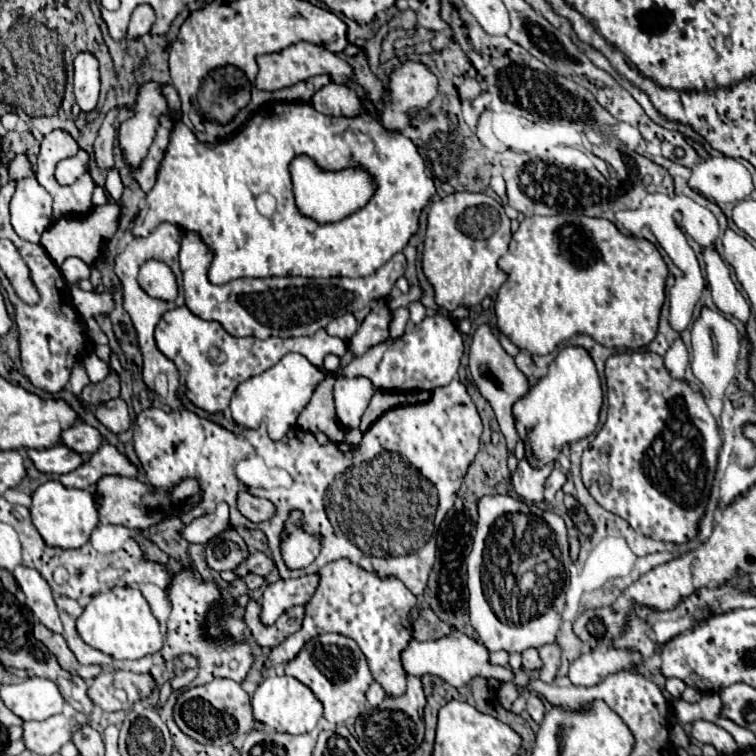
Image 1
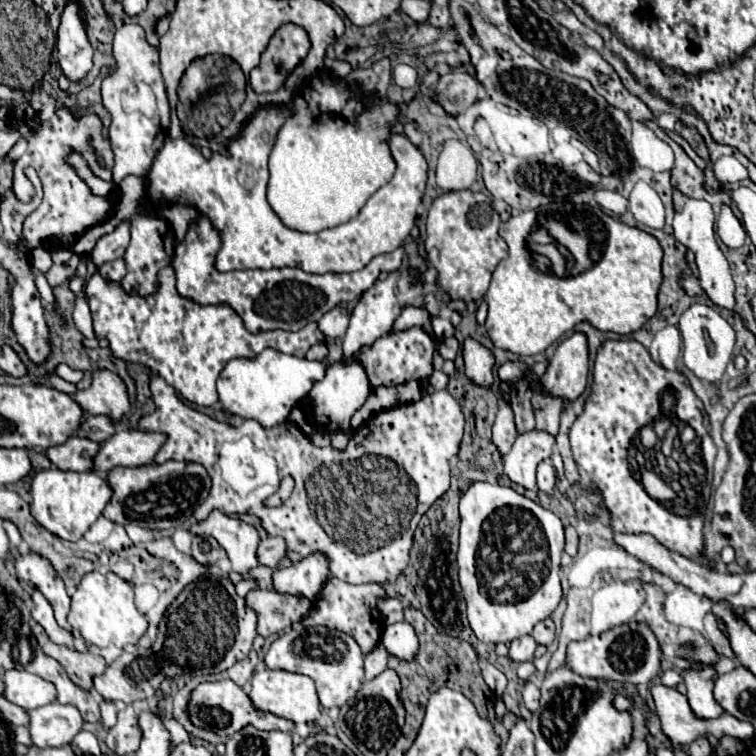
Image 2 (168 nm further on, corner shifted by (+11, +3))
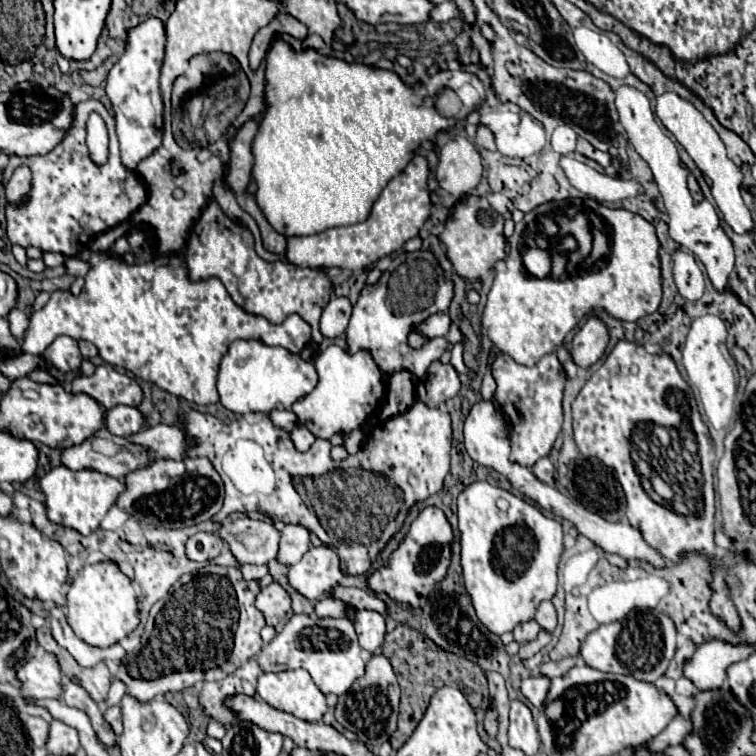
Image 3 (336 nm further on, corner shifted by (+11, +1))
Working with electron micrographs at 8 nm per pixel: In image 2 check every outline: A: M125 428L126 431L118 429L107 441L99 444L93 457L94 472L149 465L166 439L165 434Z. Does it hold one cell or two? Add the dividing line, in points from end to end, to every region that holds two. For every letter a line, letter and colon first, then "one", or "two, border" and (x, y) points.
A: one

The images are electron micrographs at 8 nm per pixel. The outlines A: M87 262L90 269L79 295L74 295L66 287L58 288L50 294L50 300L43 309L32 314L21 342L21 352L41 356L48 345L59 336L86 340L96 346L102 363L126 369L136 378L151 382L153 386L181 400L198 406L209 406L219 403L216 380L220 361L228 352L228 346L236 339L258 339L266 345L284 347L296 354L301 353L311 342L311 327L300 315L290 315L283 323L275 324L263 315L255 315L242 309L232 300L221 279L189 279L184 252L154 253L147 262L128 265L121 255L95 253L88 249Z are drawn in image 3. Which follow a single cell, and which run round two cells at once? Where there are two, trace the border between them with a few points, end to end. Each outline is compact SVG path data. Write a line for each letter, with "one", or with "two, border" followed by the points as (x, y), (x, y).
A: one

